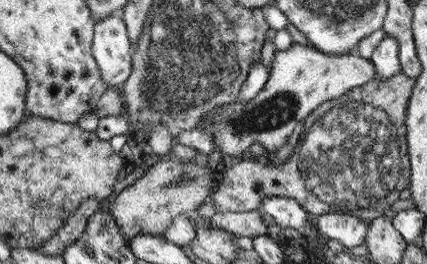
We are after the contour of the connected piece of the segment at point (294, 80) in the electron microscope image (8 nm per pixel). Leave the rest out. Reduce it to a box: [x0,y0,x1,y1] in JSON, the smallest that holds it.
[197,42,376,165]

